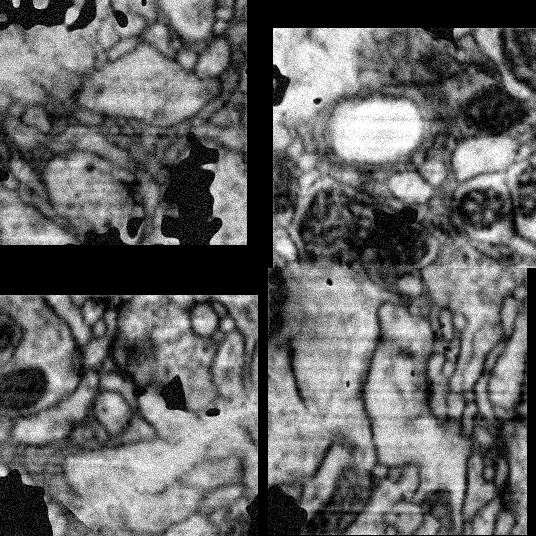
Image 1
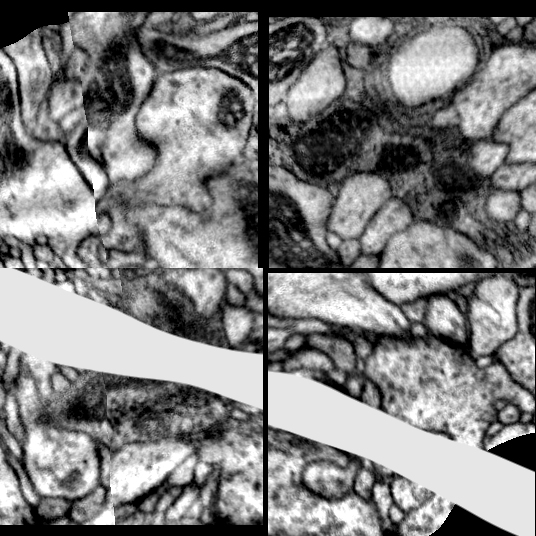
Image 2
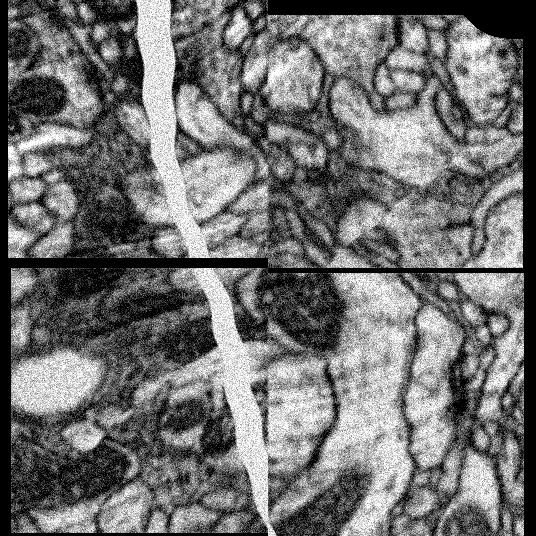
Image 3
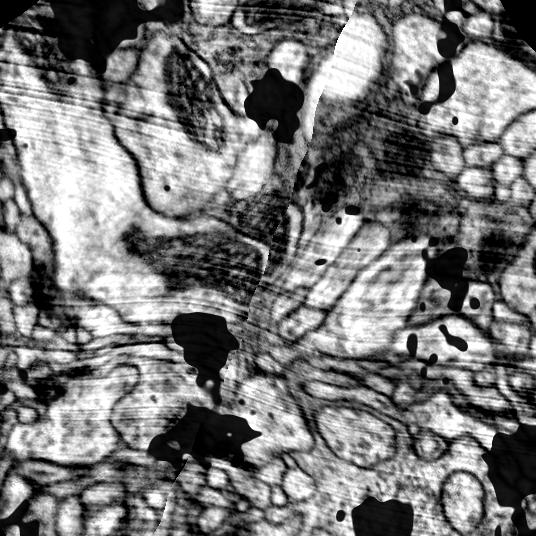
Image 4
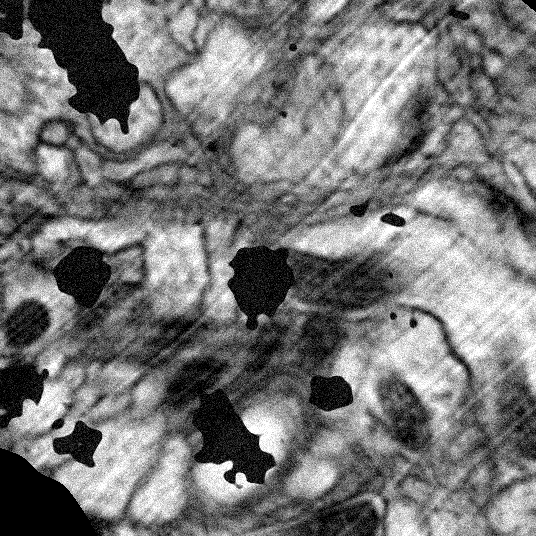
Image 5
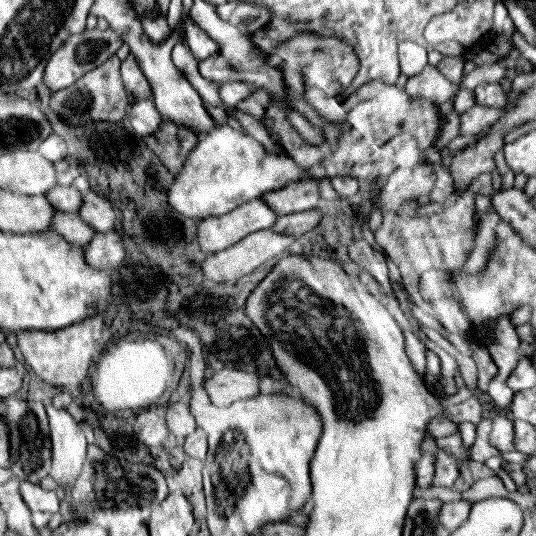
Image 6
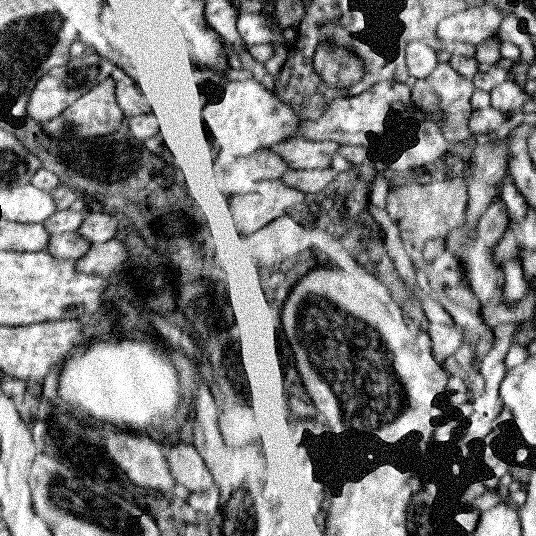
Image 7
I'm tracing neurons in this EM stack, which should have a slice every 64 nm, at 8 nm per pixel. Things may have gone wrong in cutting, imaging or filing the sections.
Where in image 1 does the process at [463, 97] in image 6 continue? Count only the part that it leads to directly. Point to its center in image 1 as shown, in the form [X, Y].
[187, 59]

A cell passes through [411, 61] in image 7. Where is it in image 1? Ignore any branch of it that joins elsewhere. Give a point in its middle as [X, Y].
[132, 25]

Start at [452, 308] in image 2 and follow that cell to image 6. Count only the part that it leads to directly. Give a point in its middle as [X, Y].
[146, 116]

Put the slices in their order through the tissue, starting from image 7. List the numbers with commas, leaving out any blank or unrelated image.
7, 6, 4, 5, 3, 1, 2

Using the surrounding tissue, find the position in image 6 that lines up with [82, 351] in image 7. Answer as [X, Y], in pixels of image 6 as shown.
[112, 353]

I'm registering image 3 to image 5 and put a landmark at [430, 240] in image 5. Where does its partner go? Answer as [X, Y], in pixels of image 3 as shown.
[396, 346]

